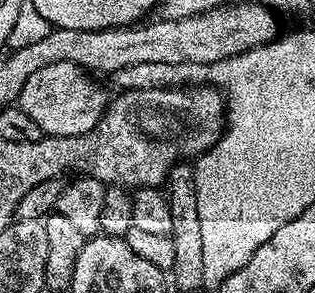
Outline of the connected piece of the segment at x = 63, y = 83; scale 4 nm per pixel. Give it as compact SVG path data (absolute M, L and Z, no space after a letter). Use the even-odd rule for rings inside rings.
M57 61L53 65L45 65L45 69L37 69L19 94L17 105L43 130L44 136L73 137L84 135L98 128L107 109L109 95L106 95L92 76L77 65L69 65L69 61Z

